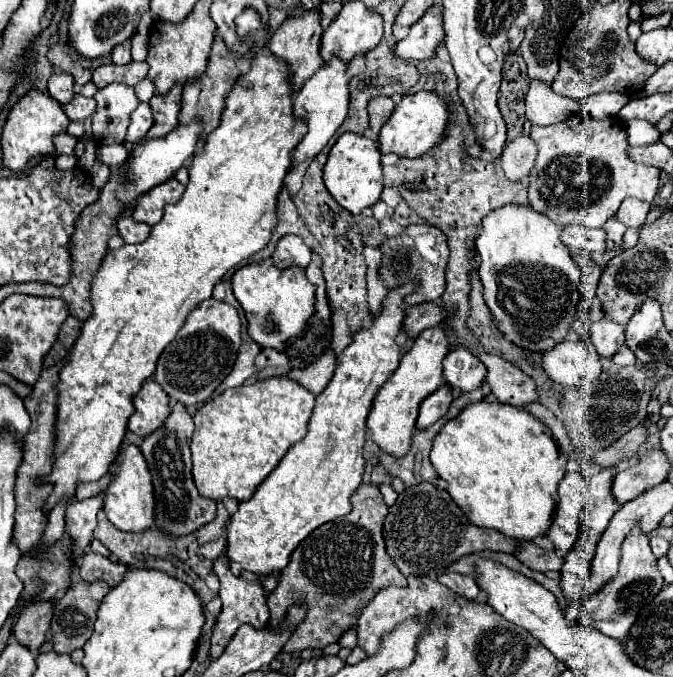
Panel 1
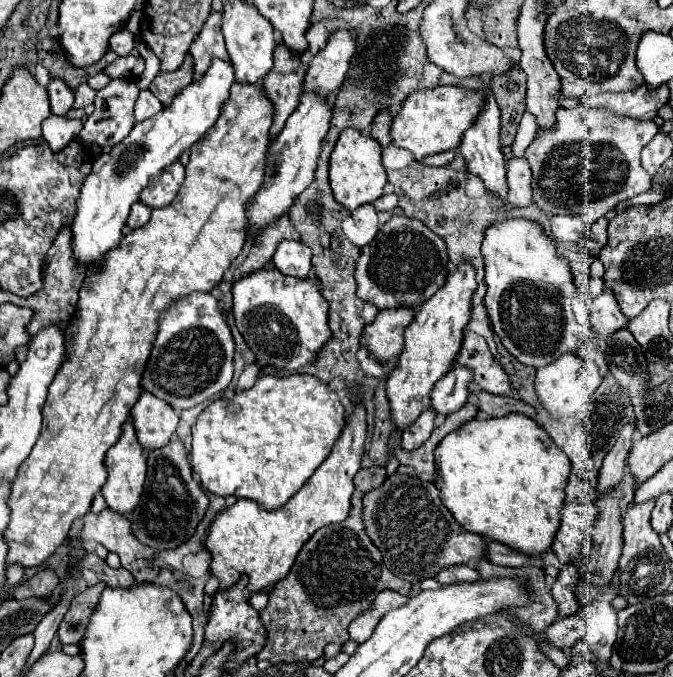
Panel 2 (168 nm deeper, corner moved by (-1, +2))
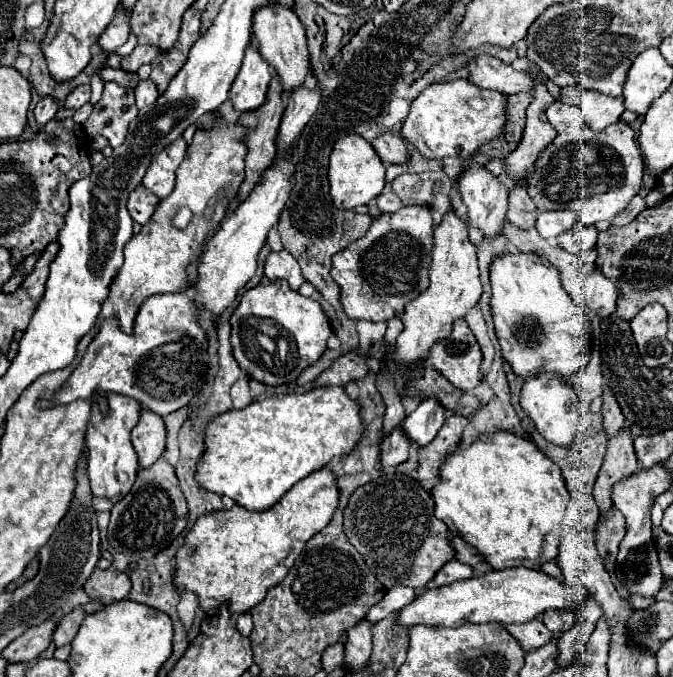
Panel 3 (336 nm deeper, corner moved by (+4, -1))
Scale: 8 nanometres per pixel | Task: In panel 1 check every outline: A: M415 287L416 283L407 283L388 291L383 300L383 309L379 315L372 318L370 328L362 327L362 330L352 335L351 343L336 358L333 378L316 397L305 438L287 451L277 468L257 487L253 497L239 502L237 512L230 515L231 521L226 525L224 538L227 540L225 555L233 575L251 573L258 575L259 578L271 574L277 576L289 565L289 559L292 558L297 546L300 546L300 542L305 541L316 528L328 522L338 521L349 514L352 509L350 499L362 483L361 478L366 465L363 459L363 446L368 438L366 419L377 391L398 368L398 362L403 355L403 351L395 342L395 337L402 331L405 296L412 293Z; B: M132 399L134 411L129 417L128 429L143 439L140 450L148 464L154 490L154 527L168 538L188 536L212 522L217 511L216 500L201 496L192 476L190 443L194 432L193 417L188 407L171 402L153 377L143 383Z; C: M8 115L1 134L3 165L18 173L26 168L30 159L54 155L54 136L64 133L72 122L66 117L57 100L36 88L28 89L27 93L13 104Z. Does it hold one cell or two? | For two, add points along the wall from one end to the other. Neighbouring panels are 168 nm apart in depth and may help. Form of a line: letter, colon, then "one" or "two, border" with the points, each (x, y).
A: one
B: two, border (171, 402), (168, 416), (164, 423), (143, 439)
C: one

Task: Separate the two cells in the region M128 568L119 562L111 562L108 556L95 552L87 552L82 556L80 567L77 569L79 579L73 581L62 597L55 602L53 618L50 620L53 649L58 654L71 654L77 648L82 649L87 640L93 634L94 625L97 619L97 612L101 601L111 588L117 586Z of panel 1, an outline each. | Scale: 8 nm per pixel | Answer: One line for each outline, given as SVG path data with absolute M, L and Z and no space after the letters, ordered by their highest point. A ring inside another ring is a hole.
M92 551L82 556L80 567L77 569L78 574L81 573L79 580L88 583L101 580L111 588L121 582L127 571L128 568L124 564L111 562L108 556Z
M79 579L73 581L72 586L55 602L53 618L50 620L55 652L58 652L58 654L71 654L77 648L83 648L83 645L93 634L99 605L109 591L111 591L111 587L101 580L92 583Z

